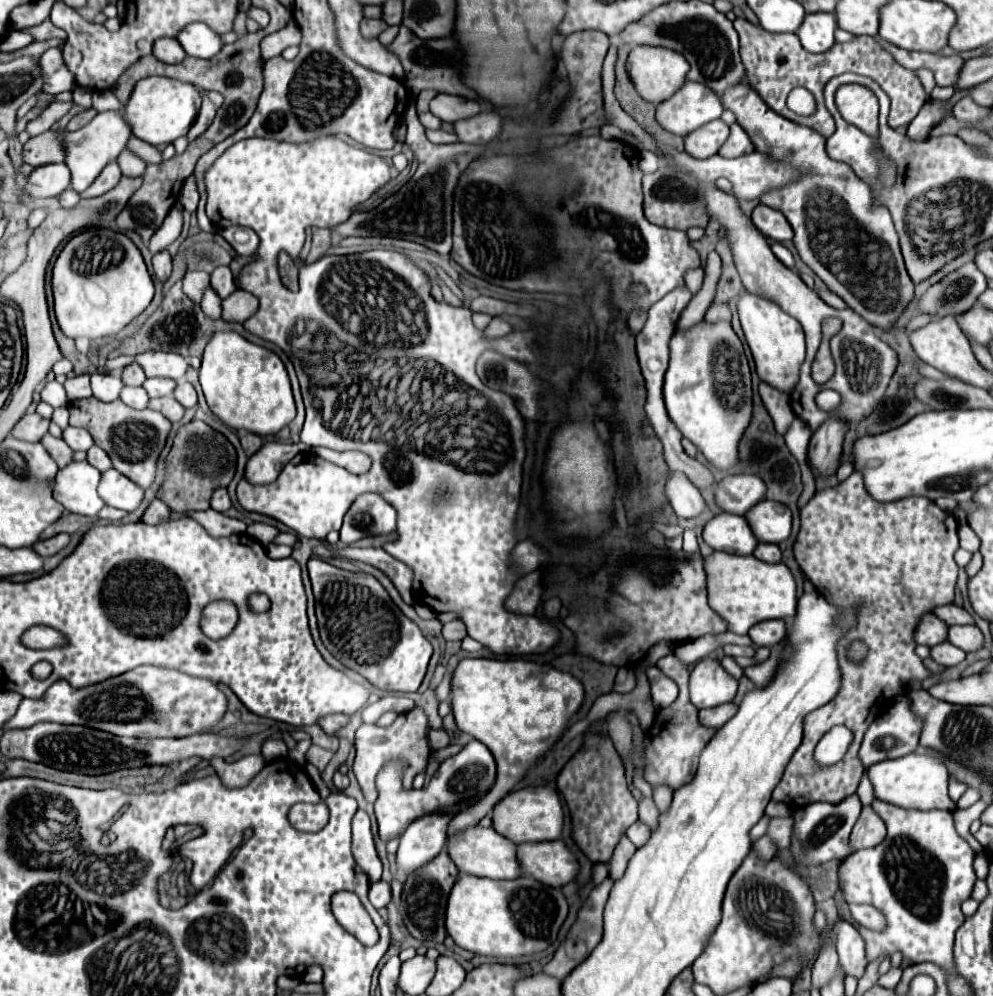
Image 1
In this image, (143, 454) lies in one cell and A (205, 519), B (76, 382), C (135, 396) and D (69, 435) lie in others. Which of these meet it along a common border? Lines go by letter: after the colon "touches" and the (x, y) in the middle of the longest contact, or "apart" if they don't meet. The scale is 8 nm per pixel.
A: apart
B: touches (79, 399)
C: touches (130, 406)
D: touches (85, 430)

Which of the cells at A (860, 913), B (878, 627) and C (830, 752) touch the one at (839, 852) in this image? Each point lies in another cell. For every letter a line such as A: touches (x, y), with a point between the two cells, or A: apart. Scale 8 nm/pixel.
A: apart
B: touches (824, 801)
C: apart

